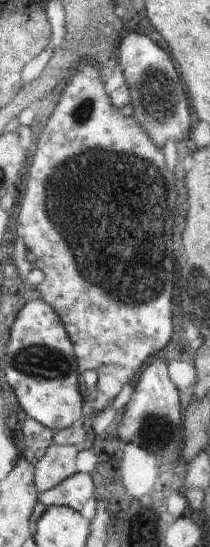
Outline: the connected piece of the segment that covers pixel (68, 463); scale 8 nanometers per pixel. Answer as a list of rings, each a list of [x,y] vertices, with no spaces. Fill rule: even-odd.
[[[50,445],[35,465],[33,483],[38,493],[54,488],[76,473],[75,460],[78,453],[74,445]]]

